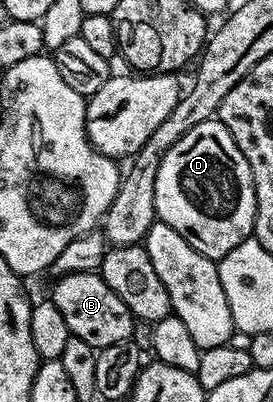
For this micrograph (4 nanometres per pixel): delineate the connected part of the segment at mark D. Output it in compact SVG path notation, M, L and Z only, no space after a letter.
M214 118L207 122L199 122L195 130L187 130L171 150L159 162L159 174L155 174L155 210L157 220L176 230L199 254L211 258L214 262L221 260L239 242L253 236L253 223L257 213L255 198L255 182L251 174L251 166L247 158L243 158L243 150L235 146L235 138L231 138L231 130Z

